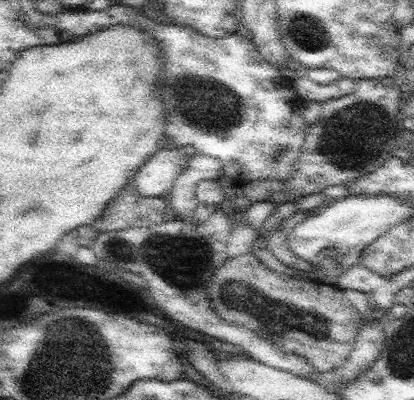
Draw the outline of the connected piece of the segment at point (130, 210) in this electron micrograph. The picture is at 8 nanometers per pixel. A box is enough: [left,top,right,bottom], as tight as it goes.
[91,183,179,233]

